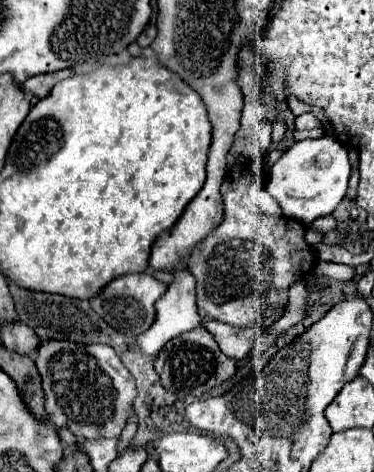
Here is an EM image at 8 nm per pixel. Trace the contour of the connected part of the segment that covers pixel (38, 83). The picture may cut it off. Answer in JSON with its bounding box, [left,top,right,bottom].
[21,70,73,100]

